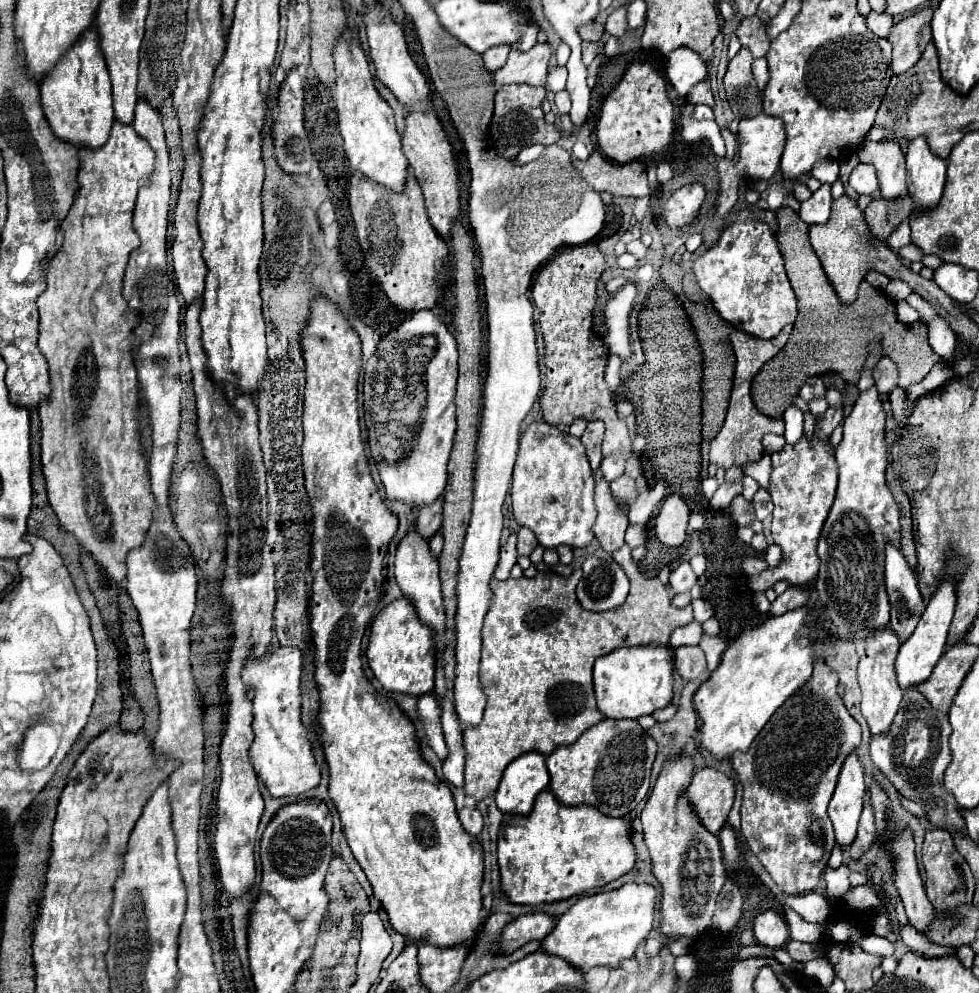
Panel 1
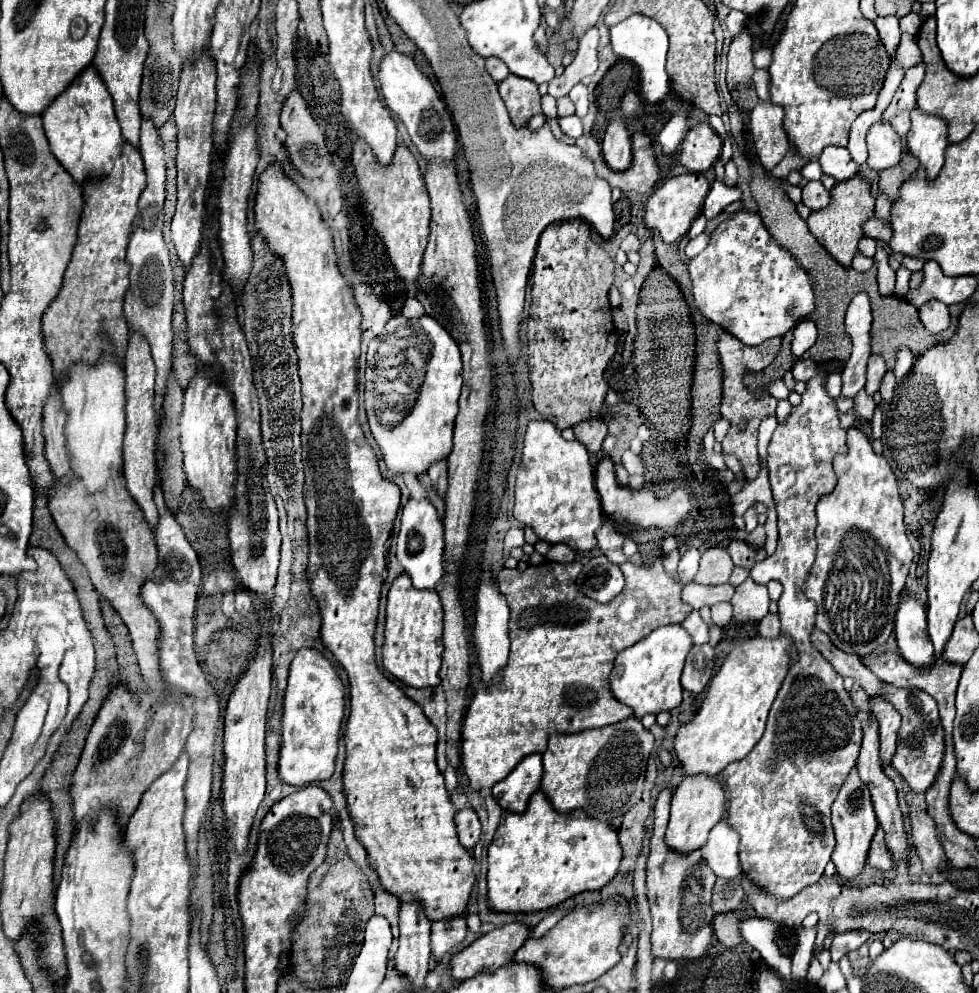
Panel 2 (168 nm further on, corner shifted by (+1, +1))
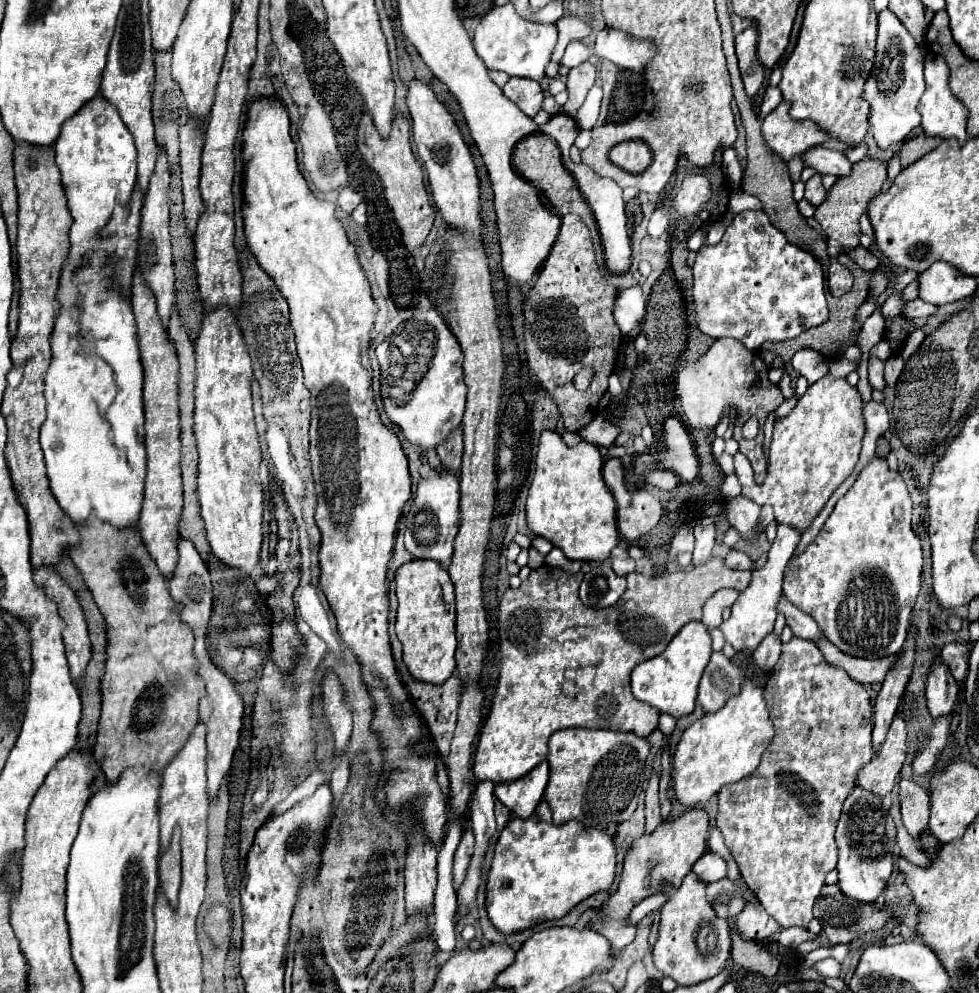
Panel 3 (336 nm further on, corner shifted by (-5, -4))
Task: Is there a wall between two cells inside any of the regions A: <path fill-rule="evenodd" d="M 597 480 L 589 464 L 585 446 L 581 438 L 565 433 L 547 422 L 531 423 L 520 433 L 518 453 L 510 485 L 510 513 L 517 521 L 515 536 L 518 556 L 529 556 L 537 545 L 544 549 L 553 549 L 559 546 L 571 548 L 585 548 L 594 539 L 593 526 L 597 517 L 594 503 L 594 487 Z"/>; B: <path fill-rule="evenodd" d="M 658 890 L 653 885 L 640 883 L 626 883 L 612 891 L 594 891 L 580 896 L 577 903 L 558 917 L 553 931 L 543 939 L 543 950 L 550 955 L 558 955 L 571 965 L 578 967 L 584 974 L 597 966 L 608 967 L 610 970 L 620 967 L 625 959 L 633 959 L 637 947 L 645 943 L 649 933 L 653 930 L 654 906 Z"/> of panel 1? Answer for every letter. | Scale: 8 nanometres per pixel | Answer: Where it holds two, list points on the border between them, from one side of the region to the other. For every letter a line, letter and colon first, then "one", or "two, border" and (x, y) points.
A: two, border (517, 527), (520, 525), (527, 527), (534, 534), (538, 544)
B: one

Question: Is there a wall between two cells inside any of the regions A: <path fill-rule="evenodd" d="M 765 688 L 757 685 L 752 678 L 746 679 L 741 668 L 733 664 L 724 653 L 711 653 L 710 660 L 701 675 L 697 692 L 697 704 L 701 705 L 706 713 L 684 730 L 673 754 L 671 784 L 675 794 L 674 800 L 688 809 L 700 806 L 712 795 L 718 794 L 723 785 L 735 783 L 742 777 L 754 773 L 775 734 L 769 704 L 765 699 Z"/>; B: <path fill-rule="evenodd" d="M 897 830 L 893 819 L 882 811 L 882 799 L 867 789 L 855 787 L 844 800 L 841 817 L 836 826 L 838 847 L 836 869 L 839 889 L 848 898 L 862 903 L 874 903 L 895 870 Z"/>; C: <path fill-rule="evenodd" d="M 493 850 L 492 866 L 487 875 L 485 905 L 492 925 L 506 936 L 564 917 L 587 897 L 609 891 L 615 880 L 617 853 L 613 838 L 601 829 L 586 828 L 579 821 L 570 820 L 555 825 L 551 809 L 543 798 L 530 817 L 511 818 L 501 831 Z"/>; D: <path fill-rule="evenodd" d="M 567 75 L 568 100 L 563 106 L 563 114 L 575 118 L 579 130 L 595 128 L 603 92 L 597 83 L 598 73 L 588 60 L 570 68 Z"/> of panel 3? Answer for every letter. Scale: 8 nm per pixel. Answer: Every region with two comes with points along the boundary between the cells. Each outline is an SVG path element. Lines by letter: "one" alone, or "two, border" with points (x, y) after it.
A: two, border (745, 678), (739, 690), (730, 696), (722, 706), (713, 711), (706, 712)
B: one
C: one
D: two, border (596, 82), (587, 91), (582, 104), (575, 112), (575, 117)

